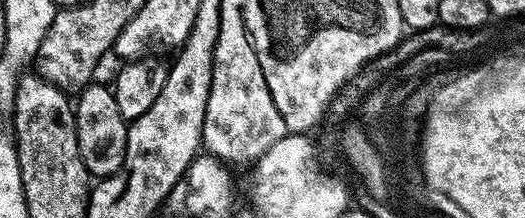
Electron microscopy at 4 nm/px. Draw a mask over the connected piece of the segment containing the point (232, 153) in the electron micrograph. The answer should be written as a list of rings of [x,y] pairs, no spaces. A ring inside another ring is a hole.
[[[224,70],[220,74],[220,88],[221,84],[222,108],[216,109],[213,99],[205,107],[202,141],[207,153],[230,166],[248,161],[251,163],[263,156],[274,142],[292,132],[288,126],[288,118],[267,89],[262,72],[252,70],[247,74],[244,70]],[[218,120],[222,120],[219,128]]]

